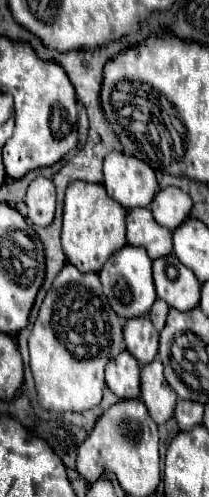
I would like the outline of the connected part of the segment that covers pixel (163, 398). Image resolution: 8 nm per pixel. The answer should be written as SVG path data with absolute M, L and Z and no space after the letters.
M159 358L141 366L141 400L145 402L151 418L157 424L163 424L171 418L177 396L173 394L171 386L165 382Z

